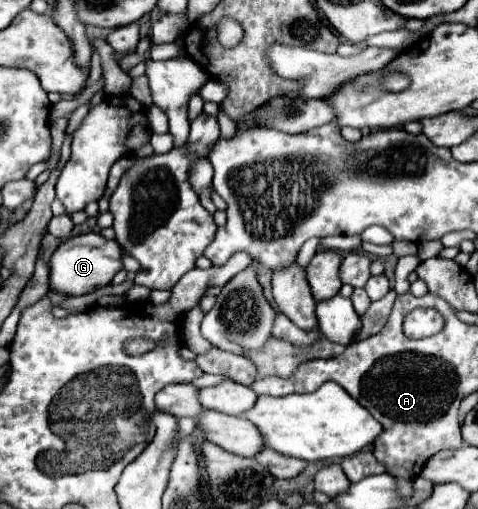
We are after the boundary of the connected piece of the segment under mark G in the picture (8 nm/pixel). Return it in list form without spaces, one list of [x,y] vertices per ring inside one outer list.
[[[95,232],[73,236],[73,238],[65,240],[51,258],[49,286],[51,286],[51,290],[57,290],[61,294],[71,294],[71,296],[95,292],[97,288],[111,284],[113,276],[119,270],[123,270],[121,258],[123,258],[123,250],[117,240],[107,240],[105,236],[95,234]]]

